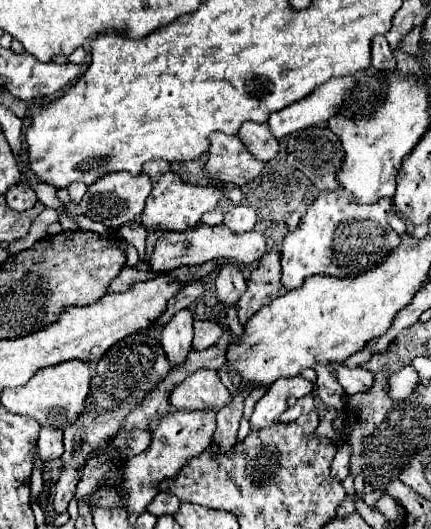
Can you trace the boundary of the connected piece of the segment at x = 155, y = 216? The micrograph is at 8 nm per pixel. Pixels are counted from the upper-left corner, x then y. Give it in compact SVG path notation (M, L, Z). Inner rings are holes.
M167 172L159 178L157 186L151 190L151 196L147 198L145 210L141 214L141 224L149 230L177 230L183 232L187 228L195 228L197 222L201 220L201 216L205 212L211 212L221 196L223 196L225 188L199 188L195 184L183 184L183 180L179 180L179 176L175 176L175 172Z

